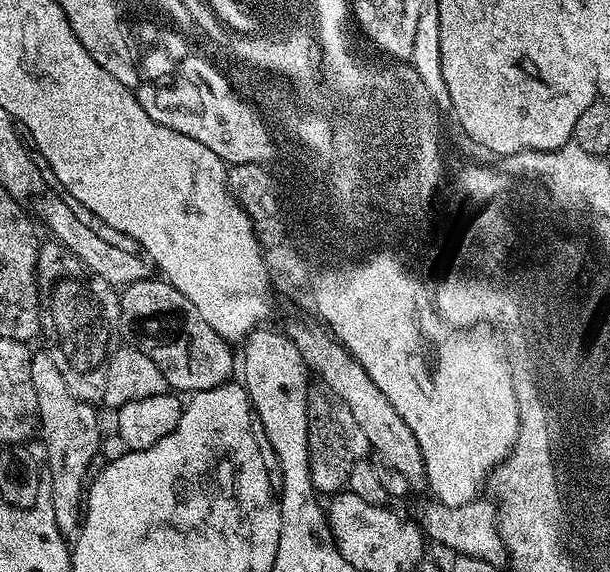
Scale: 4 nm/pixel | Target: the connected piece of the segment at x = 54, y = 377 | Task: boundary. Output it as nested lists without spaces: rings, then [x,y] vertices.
[[[48,351],[35,352],[30,358],[32,371],[32,391],[36,391],[38,404],[37,424],[40,437],[46,444],[46,461],[50,464],[50,510],[54,512],[54,526],[62,536],[70,539],[77,534],[84,520],[84,486],[87,484],[86,472],[92,455],[100,451],[103,430],[98,430],[98,413],[93,404],[76,399],[64,383],[52,355]]]

